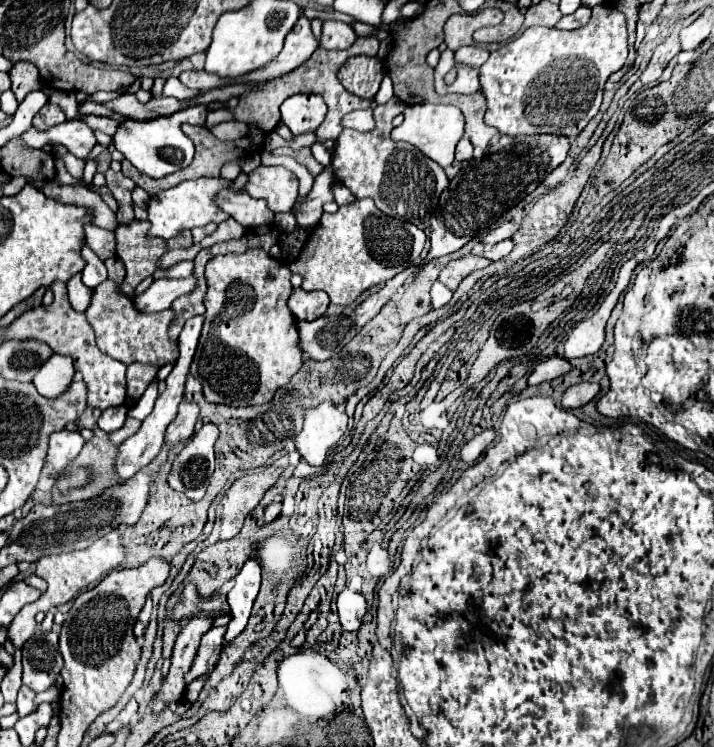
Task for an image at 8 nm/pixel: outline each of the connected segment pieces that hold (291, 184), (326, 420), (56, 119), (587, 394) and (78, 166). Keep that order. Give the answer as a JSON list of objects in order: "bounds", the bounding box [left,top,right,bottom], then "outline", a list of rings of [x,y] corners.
[{"bounds":[246,166,298,214],"outline":[[[258,166],[248,174],[246,190],[250,196],[264,198],[274,214],[290,212],[298,196],[298,178],[282,166]]]},{"bounds":[294,402,348,466],"outline":[[[322,402],[318,408],[306,410],[304,428],[294,438],[296,450],[302,460],[310,466],[320,466],[326,458],[326,452],[336,446],[348,428],[348,416],[344,404]]]},{"bounds":[34,104,66,130],"outline":[[[46,104],[44,110],[40,110],[34,118],[34,126],[38,130],[48,130],[48,128],[52,128],[56,124],[62,124],[62,122],[66,122],[66,116],[64,116],[62,108],[54,106],[54,104]]]},{"bounds":[562,382,600,410],"outline":[[[582,382],[582,384],[574,384],[570,386],[564,396],[562,396],[562,406],[566,410],[574,410],[574,408],[582,408],[584,404],[588,404],[596,394],[600,392],[600,386],[594,382]]]},{"bounds":[64,152,84,178],"outline":[[[66,152],[64,154],[64,164],[66,164],[66,170],[74,176],[74,178],[82,178],[82,170],[84,170],[84,160],[80,160],[80,158],[76,158],[74,154],[70,154],[70,152]]]}]

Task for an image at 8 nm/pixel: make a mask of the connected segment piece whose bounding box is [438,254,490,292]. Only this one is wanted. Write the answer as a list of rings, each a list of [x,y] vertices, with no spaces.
[[[468,254],[468,256],[462,256],[462,258],[458,258],[458,260],[452,260],[442,272],[440,272],[440,276],[438,276],[438,280],[448,288],[448,290],[456,290],[458,288],[458,284],[468,276],[468,274],[472,274],[474,270],[480,270],[480,268],[486,268],[490,262],[486,262],[486,258],[484,256],[472,256],[472,254]]]

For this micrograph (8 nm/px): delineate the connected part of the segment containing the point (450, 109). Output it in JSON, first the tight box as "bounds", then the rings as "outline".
{"bounds":[392,104,464,168],"outline":[[[412,104],[404,110],[404,122],[392,130],[392,140],[410,142],[442,168],[454,162],[454,148],[464,134],[464,116],[456,106],[446,104]]]}

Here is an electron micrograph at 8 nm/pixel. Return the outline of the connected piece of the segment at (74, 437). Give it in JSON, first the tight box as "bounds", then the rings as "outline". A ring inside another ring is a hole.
{"bounds":[48,426,84,476],"outline":[[[80,426],[76,430],[60,430],[50,436],[50,450],[48,450],[48,462],[52,464],[52,476],[58,476],[64,472],[70,462],[78,456],[78,452],[84,446],[84,438],[80,436]]]}

